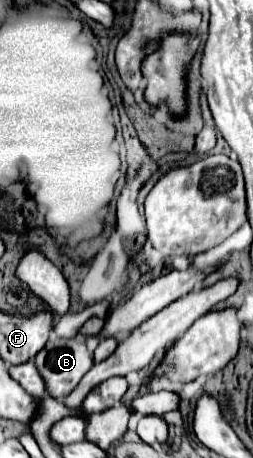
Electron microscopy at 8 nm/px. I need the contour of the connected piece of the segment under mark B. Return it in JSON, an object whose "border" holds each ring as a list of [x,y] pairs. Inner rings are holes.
{"border":[[[57,340],[49,342],[35,356],[35,368],[45,380],[45,392],[51,398],[69,396],[81,378],[91,370],[93,354],[79,340]]]}

